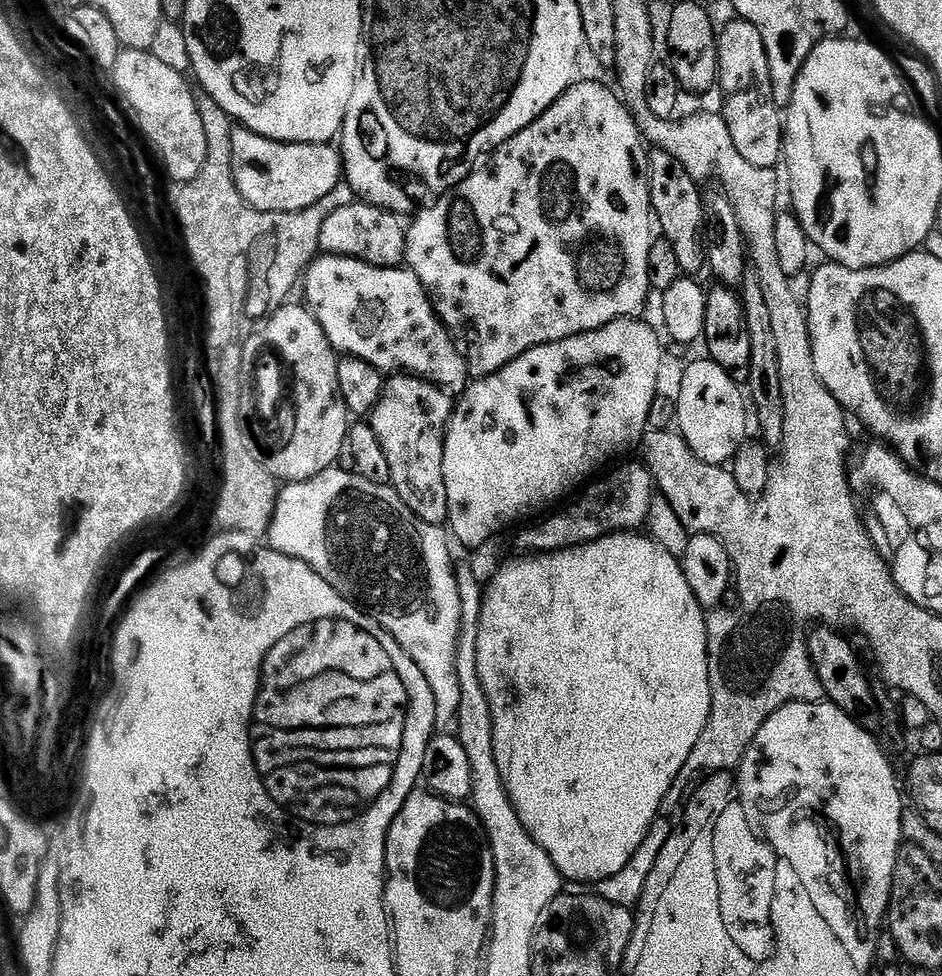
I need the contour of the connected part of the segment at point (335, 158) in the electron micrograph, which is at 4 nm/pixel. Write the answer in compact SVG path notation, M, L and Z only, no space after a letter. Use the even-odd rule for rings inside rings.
M236 126L228 134L226 155L230 175L238 194L251 208L263 212L298 214L303 208L335 193L336 183L342 180L342 161L335 147L323 144L288 144L285 140L271 140Z

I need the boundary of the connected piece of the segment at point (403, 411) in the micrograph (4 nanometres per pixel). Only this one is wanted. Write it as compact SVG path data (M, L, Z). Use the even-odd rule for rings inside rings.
M396 374L385 383L381 398L370 413L370 423L373 432L377 436L382 450L385 452L386 462L389 463L390 488L396 491L397 498L405 504L403 507L417 521L423 522L425 525L436 524L439 520L441 523L442 520L444 479L440 469L440 450L442 447L442 433L452 415L454 407L454 400L451 400L444 392L447 391L443 387L427 380L421 380L419 376Z

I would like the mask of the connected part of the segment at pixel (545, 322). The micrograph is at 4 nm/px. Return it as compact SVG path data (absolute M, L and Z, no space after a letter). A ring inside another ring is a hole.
M584 80L581 84L575 84L575 82L569 83L536 119L531 120L530 123L525 126L528 136L524 136L520 132L520 138L518 138L518 140L514 139L514 146L508 146L508 156L518 156L518 158L510 158L510 160L516 160L516 162L502 162L502 150L497 150L497 148L493 147L491 151L481 156L479 160L471 165L472 173L470 173L461 184L456 184L449 192L442 193L429 208L424 208L417 214L416 221L414 221L409 228L407 225L407 267L420 279L420 283L424 285L424 290L428 293L432 301L433 309L440 323L448 329L456 345L456 351L460 353L461 357L468 359L469 356L470 359L476 360L479 356L492 356L495 352L508 352L507 354L522 353L525 352L527 348L532 348L535 344L545 343L545 341L549 339L550 334L552 334L548 332L554 331L559 324L564 324L567 320L569 326L572 327L569 329L571 329L573 333L577 333L591 330L606 323L612 319L612 312L624 312L624 304L612 304L612 288L616 288L616 280L620 280L620 276L624 276L624 260L628 260L628 264L632 264L632 260L636 260L637 256L642 253L642 247L640 247L640 184L636 181L636 160L632 157L632 151L636 148L636 124L632 121L632 117L634 116L628 105L624 103L623 99L621 99L615 91L612 93L606 85L599 84L596 80Z

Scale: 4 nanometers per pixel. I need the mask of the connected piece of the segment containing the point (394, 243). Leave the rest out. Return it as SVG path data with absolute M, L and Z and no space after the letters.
M367 202L341 203L340 207L327 213L318 225L318 248L329 256L349 256L380 268L399 265L402 260L402 224L391 211L377 208Z

